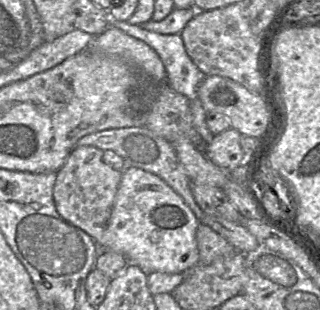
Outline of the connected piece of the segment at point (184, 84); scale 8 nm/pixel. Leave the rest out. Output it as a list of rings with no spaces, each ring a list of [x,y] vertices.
[[[112,21],[111,25],[120,29],[127,35],[140,40],[151,47],[159,56],[167,72],[166,83],[176,92],[186,96],[190,100],[190,108],[193,115],[193,127],[210,144],[215,135],[209,130],[206,123],[206,110],[198,97],[198,88],[206,75],[197,67],[188,55],[180,34],[158,34],[143,29],[140,25],[131,25],[127,21]]]

